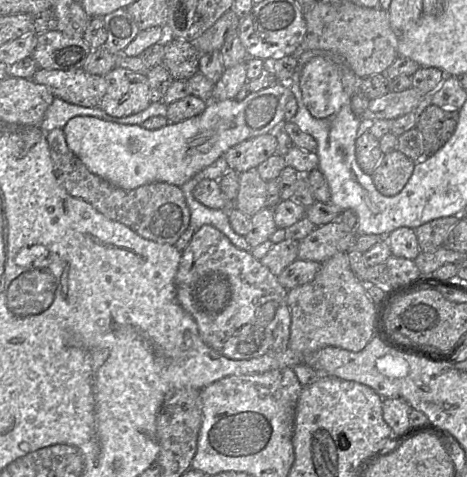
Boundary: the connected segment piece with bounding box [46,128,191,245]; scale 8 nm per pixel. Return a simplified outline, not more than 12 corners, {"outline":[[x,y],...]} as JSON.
{"outline":[[61,128],[46,138],[71,196],[141,237],[174,245],[191,213],[181,187],[118,188],[86,168]]}

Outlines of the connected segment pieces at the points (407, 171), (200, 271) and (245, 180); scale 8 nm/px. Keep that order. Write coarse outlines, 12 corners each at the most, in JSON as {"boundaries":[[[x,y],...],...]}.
{"boundaries":[[[399,150],[383,154],[371,174],[384,196],[397,195],[415,165]],[[203,225],[177,301],[229,359],[288,348],[286,290]],[[256,170],[239,173],[231,205],[249,217],[268,207],[267,182]]]}

